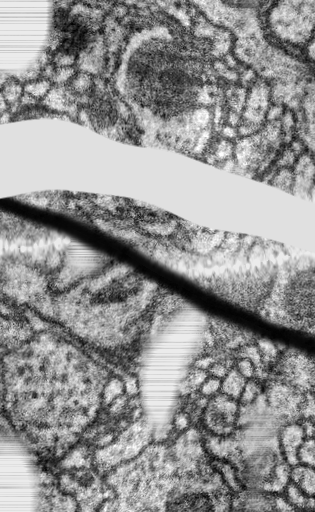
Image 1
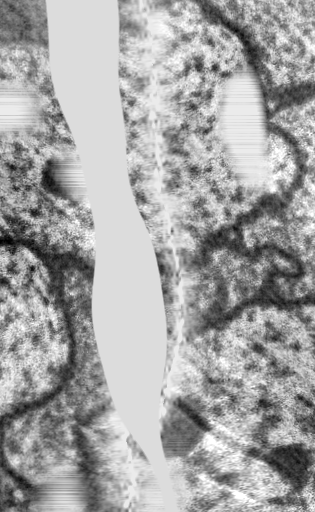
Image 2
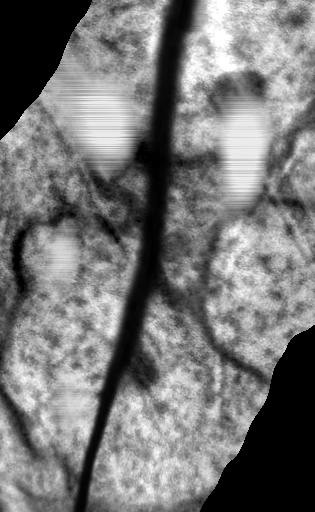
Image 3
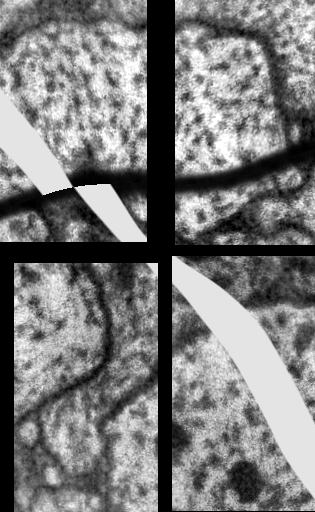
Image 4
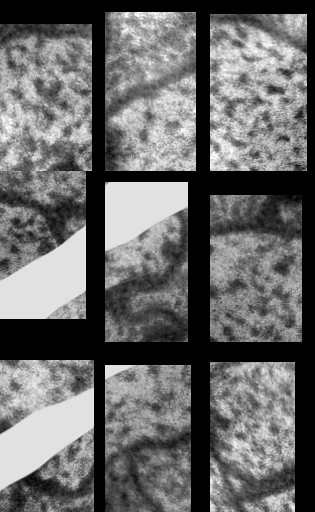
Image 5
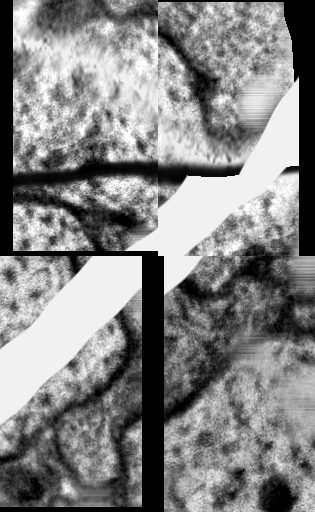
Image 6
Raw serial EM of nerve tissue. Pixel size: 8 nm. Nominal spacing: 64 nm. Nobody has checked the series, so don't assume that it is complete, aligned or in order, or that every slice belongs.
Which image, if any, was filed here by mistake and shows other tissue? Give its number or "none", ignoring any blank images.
1

